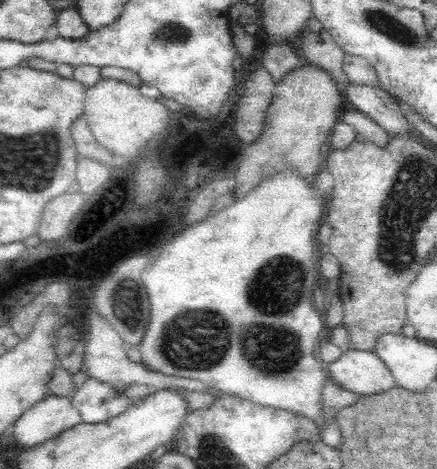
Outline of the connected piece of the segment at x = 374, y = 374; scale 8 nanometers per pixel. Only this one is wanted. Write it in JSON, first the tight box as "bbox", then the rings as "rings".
{"bbox":[325,349,397,395],"rings":[[[344,349],[325,369],[334,383],[358,395],[383,393],[397,386],[390,369],[370,350]]]}

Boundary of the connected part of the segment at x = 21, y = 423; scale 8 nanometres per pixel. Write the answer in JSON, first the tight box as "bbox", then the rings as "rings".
{"bbox":[12,394,82,448],"rings":[[[48,394],[42,400],[36,402],[32,407],[28,408],[16,422],[12,425],[13,434],[18,440],[18,444],[26,446],[26,448],[34,448],[38,444],[48,442],[50,438],[62,434],[68,428],[82,423],[80,413],[72,406],[69,397],[56,396]]]}

